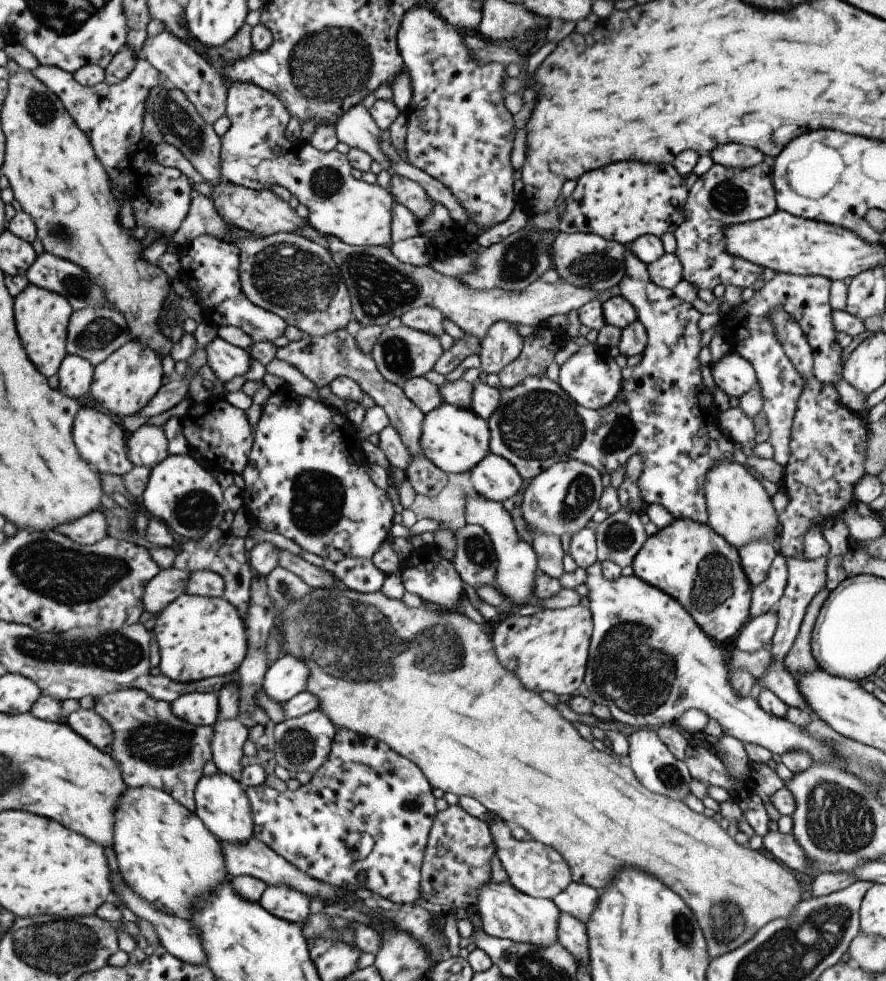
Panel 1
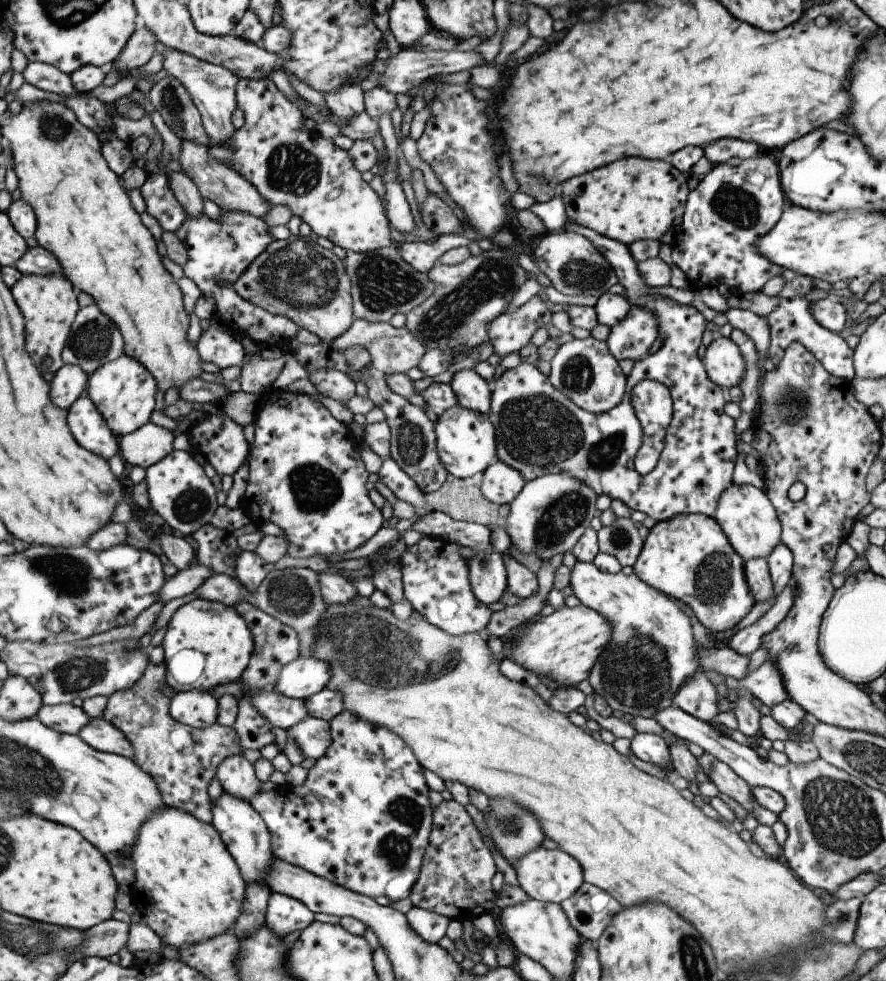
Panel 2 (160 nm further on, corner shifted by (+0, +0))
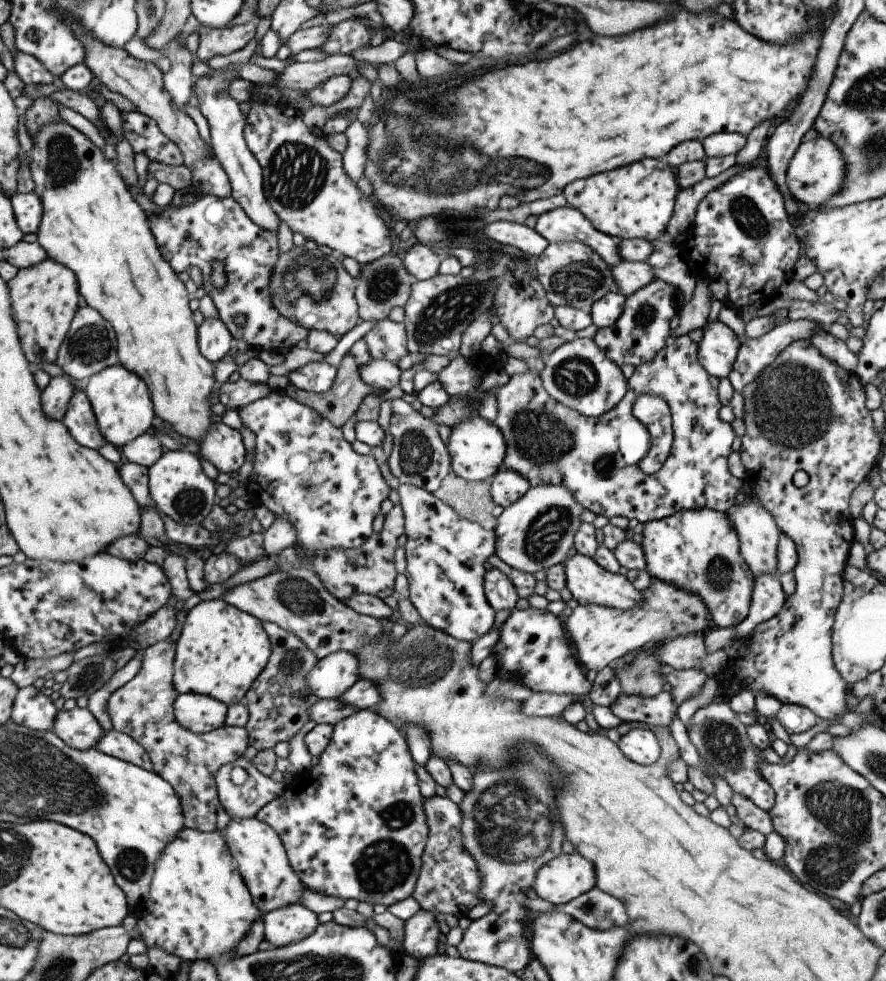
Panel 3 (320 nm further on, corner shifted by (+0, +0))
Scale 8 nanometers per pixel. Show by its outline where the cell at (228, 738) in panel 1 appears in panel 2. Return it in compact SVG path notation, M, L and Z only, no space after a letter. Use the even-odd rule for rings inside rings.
M239 753L230 754L219 764L216 777L223 793L247 802L257 793L279 787L271 781L261 782L255 776L253 765Z

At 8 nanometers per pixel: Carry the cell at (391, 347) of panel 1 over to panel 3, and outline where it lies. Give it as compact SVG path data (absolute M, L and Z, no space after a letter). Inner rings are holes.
M381 319L362 337L372 359L385 359L396 363L399 358L409 354L402 323Z

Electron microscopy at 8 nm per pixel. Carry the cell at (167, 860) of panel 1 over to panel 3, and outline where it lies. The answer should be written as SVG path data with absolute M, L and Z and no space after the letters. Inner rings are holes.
M183 828L157 861L144 912L137 914L137 928L147 949L158 947L192 963L234 949L260 916L220 834Z

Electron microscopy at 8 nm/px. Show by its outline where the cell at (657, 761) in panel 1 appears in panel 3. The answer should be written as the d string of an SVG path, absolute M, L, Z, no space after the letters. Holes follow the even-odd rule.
M632 729L619 737L622 755L638 765L653 764L660 757L660 737L649 729Z

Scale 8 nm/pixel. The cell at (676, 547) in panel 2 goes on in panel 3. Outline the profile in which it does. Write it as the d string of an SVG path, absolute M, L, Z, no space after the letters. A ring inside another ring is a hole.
M707 507L683 509L669 516L646 522L641 534L640 547L649 576L664 583L673 583L676 587L699 595L708 610L711 626L727 629L739 624L745 618L750 605L754 576L741 558L737 535L724 512Z

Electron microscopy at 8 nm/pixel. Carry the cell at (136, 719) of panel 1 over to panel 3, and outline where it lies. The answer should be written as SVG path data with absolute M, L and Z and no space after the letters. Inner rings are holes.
M165 639L146 649L143 668L109 699L108 709L117 731L132 736L143 745L159 773L176 791L183 809L184 826L204 833L215 830L215 810L219 806L215 792L216 772L224 764L241 757L248 746L248 734L243 727L224 725L208 733L195 734L183 728L175 719L172 704L176 700L172 684L176 641Z

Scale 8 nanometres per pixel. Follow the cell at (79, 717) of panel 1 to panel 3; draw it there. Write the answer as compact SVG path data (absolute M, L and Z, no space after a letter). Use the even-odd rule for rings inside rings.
M117 730L106 731L106 735L98 740L96 748L105 754L117 757L145 770L155 771L153 761L147 750L127 733Z

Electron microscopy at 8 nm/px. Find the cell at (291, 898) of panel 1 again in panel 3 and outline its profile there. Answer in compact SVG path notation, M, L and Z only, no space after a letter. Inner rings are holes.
M299 903L264 913L261 920L263 938L274 947L302 941L319 924L316 914Z

